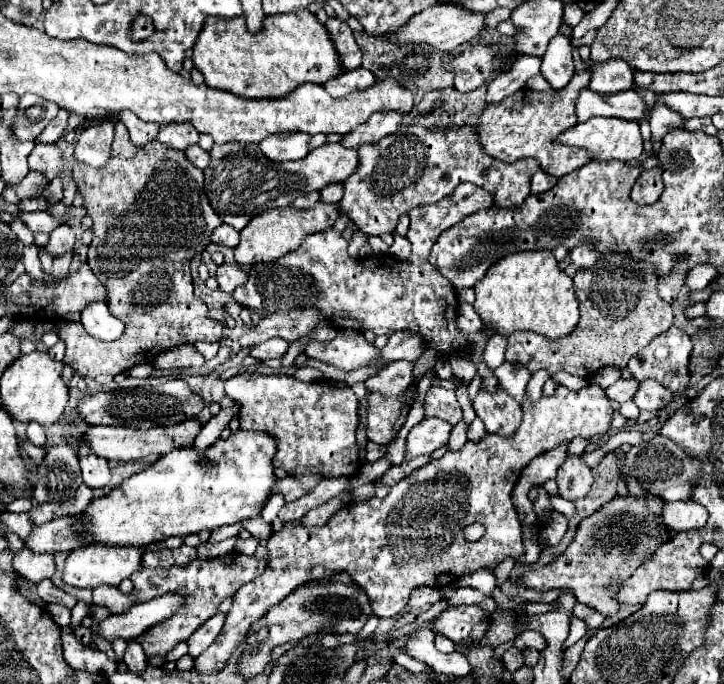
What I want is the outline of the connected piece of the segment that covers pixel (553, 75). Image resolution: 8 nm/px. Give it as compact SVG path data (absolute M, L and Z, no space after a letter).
M558 33L550 41L550 45L542 57L540 73L546 77L546 81L554 89L562 89L568 85L568 81L572 79L572 73L574 73L574 63L572 63L572 45L566 35Z

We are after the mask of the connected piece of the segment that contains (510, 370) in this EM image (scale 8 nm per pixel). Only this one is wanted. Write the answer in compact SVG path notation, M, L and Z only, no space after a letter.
M506 361L506 363L502 363L502 365L494 371L494 375L498 377L498 381L502 381L502 387L508 387L508 393L510 393L512 397L516 397L518 403L522 403L526 383L528 383L530 377L532 377L530 371L528 371L524 365L520 365L520 363L510 363L510 361Z

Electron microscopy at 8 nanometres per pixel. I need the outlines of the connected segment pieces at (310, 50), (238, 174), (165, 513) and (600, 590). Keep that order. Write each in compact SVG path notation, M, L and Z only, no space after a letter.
M308 9L282 13L280 17L264 17L258 35L248 33L244 17L208 17L196 39L192 61L204 75L208 87L224 89L248 99L284 97L306 81L322 85L342 73L338 53L328 39L326 27L320 25L316 15Z
M230 141L228 145L214 145L210 151L210 163L204 169L204 191L210 199L212 209L220 215L220 219L234 229L244 229L248 221L268 209L278 209L278 207L288 207L294 203L294 199L302 193L310 191L322 191L330 183L344 183L358 167L358 151L356 149L344 149L340 143L326 143L314 151L308 153L308 157L300 161L286 161L286 163L276 163L268 161L258 149L258 145L236 145L236 141Z
M234 431L228 439L218 439L204 451L194 447L172 449L148 469L132 475L114 487L106 497L92 501L86 509L86 523L82 531L90 543L104 545L150 545L172 535L184 537L202 529L214 531L222 525L234 525L246 519L256 519L266 505L276 483L272 457L276 455L276 437L260 431Z
M650 493L646 499L636 499L632 495L628 499L616 497L578 525L574 541L560 557L554 559L554 563L542 569L524 571L522 583L536 591L568 587L574 591L580 603L590 605L604 615L616 615L618 601L614 599L614 593L606 589L614 585L614 581L620 583L632 575L636 565L642 565L658 549L660 543L670 539L670 531L662 525L662 507L664 501Z

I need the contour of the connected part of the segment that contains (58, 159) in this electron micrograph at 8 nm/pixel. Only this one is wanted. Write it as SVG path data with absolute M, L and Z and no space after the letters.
M40 143L30 153L28 163L30 163L30 169L44 173L48 177L48 181L52 181L62 171L62 151L56 145Z

